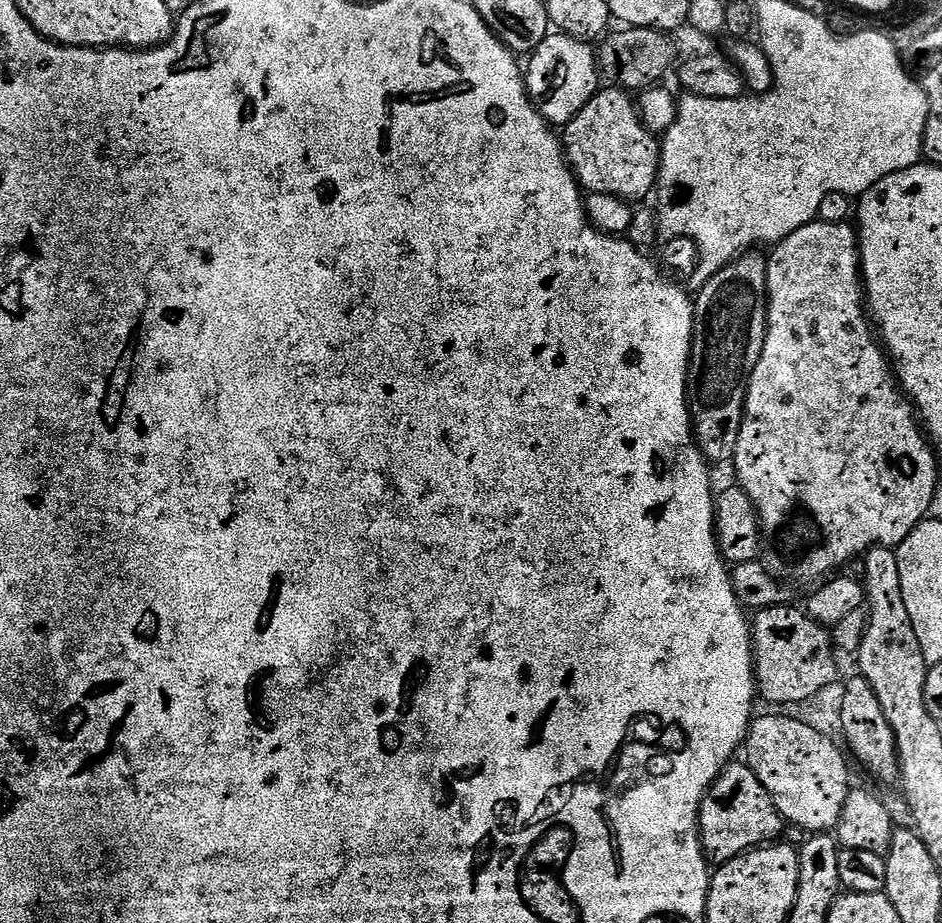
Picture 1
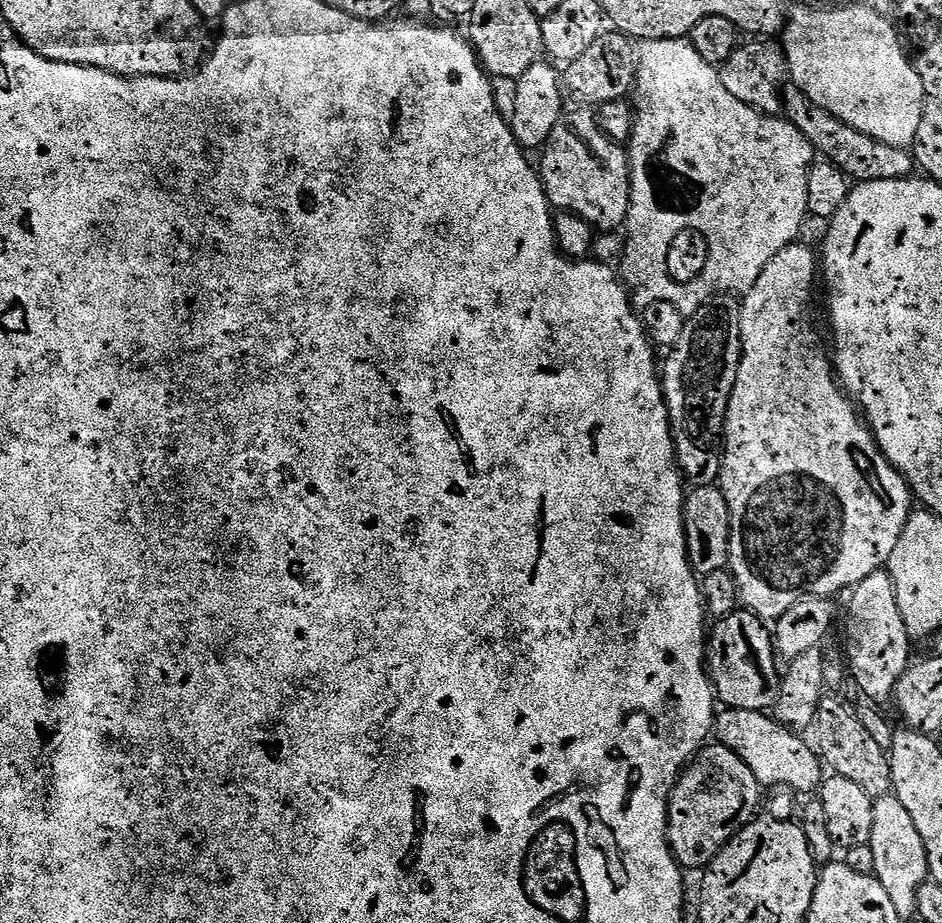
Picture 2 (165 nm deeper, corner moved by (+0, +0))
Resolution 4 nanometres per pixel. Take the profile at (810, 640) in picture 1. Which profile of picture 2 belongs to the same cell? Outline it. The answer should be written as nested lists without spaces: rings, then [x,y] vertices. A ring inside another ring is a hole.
[[[737,610],[728,616],[719,617],[713,624],[716,625],[713,628],[711,625],[710,635],[706,640],[706,671],[717,701],[728,708],[741,708],[751,712],[771,709],[775,705],[778,691],[778,655],[773,644],[773,633],[766,627],[765,621],[747,610]]]

